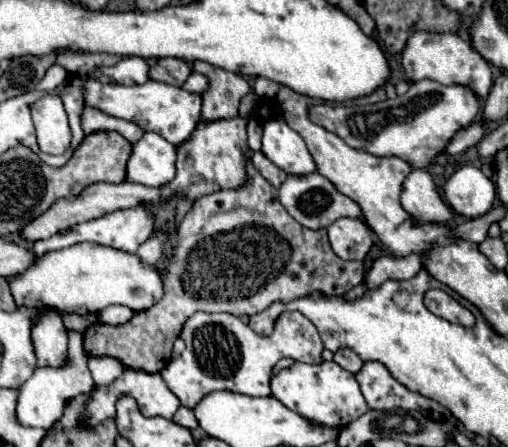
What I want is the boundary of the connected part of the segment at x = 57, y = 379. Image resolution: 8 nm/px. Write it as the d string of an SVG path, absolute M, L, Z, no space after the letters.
M68 330L68 356L64 366L50 368L50 366L36 366L34 374L20 386L16 418L24 426L38 426L38 428L52 428L60 418L68 402L80 394L88 394L94 388L94 380L86 366L88 354L82 348L82 334L76 330Z

